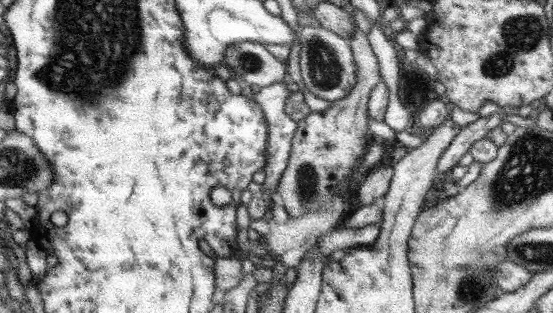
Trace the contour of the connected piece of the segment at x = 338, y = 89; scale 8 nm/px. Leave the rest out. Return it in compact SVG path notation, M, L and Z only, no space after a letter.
M304 26L299 29L299 32L300 75L297 76L297 80L301 80L310 93L326 101L340 101L356 84L357 69L349 41L322 26Z

